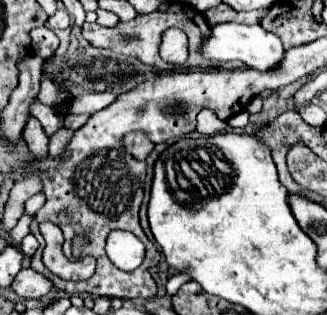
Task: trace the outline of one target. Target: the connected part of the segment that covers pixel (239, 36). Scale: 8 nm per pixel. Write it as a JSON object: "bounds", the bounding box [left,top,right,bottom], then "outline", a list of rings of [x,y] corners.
{"bounds":[201,23,285,73],"outline":[[[219,23],[211,27],[211,35],[201,45],[201,53],[215,61],[241,61],[251,69],[267,73],[275,69],[285,55],[285,49],[277,35],[265,31],[261,25],[239,25],[239,23]]]}

